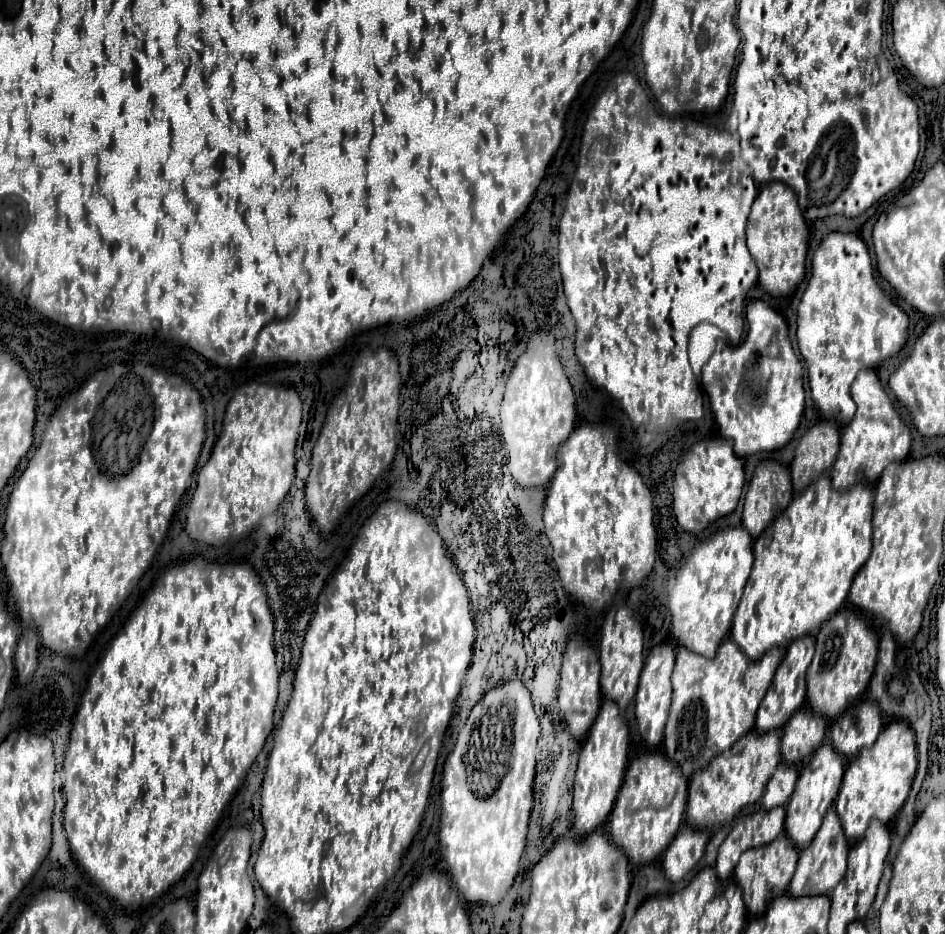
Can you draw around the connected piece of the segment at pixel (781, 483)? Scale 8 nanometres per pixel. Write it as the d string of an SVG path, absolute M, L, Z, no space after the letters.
M762 461L748 485L742 527L756 539L792 499L790 471L776 461Z

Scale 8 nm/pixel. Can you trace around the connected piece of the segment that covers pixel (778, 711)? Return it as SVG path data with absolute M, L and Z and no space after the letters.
M804 635L804 639L796 639L796 643L790 643L784 651L784 659L780 661L772 685L768 687L758 713L756 713L756 731L768 731L768 729L780 729L784 727L788 715L792 715L792 711L798 711L804 701L806 701L806 671L808 665L812 661L814 655L814 637L812 635Z

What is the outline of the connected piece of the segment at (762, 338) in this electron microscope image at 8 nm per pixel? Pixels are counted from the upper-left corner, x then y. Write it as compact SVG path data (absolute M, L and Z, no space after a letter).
M754 299L746 307L746 321L746 339L730 353L714 355L702 369L702 385L710 397L720 435L732 439L740 457L784 447L798 429L804 411L802 365L792 351L784 317L764 301Z

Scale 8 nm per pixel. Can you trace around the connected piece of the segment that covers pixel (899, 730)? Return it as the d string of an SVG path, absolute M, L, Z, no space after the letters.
M906 721L888 723L880 731L874 747L870 747L864 755L856 755L856 759L850 761L842 779L840 793L836 797L836 811L840 815L844 835L850 841L858 841L864 835L870 819L880 819L882 823L888 823L900 811L908 797L916 765L916 739Z

